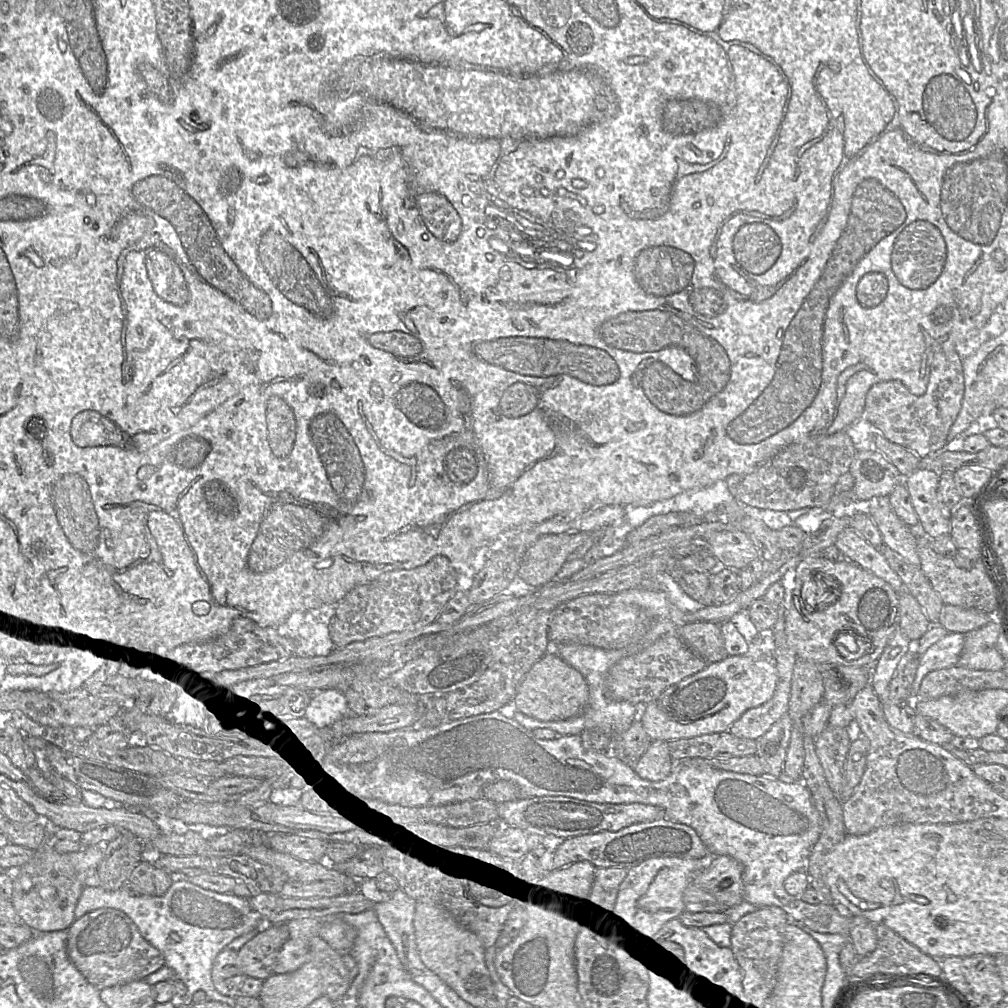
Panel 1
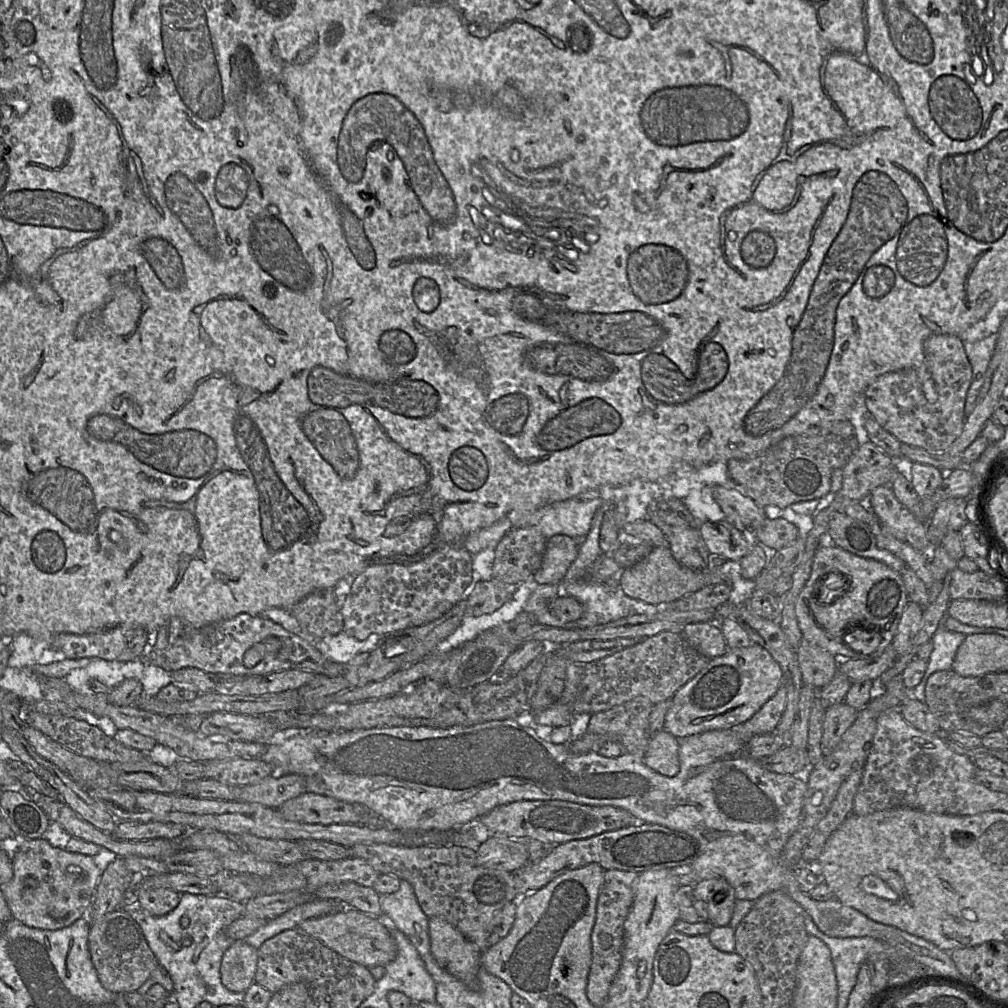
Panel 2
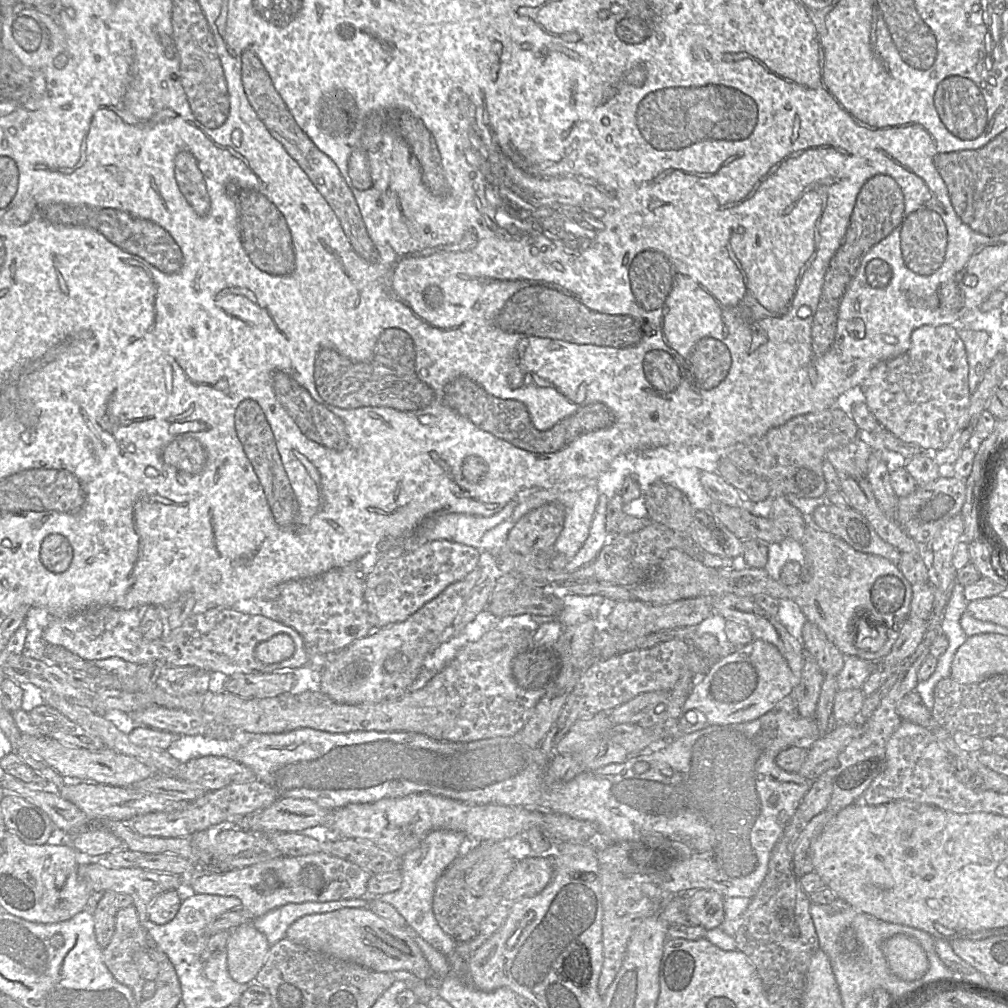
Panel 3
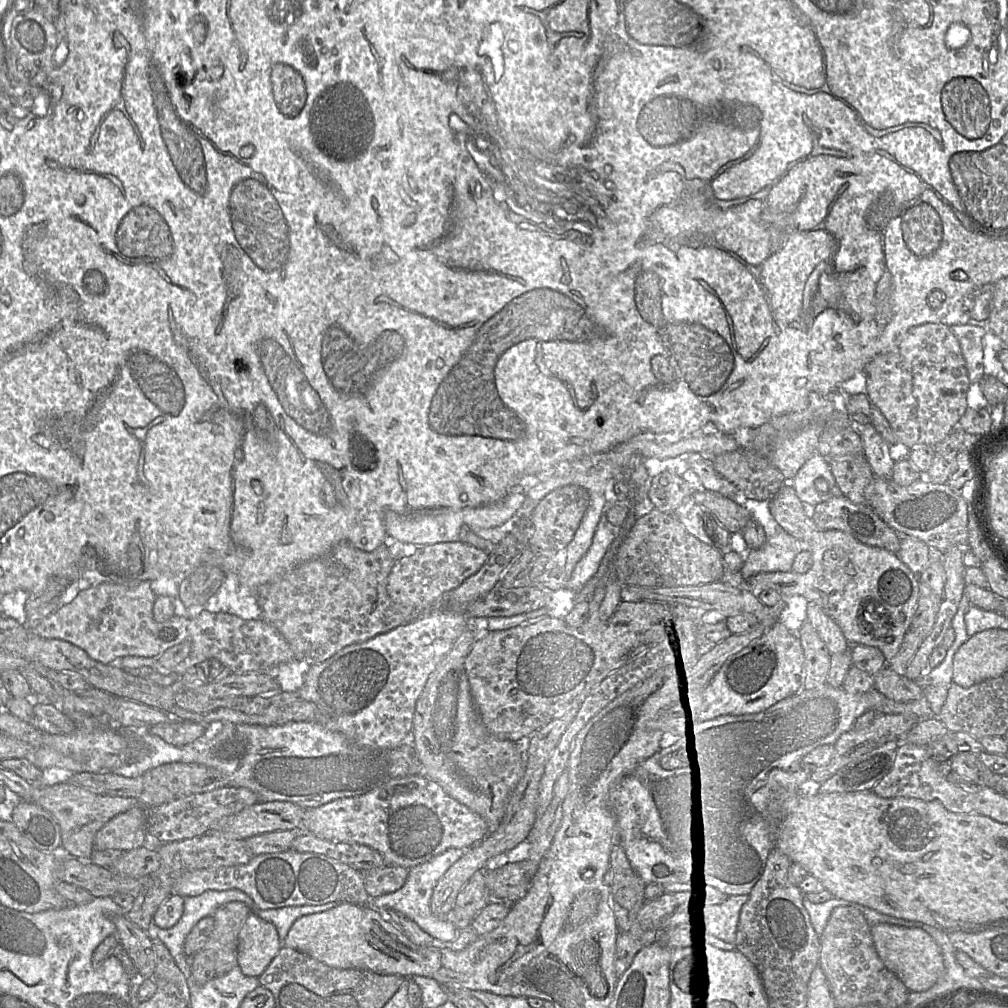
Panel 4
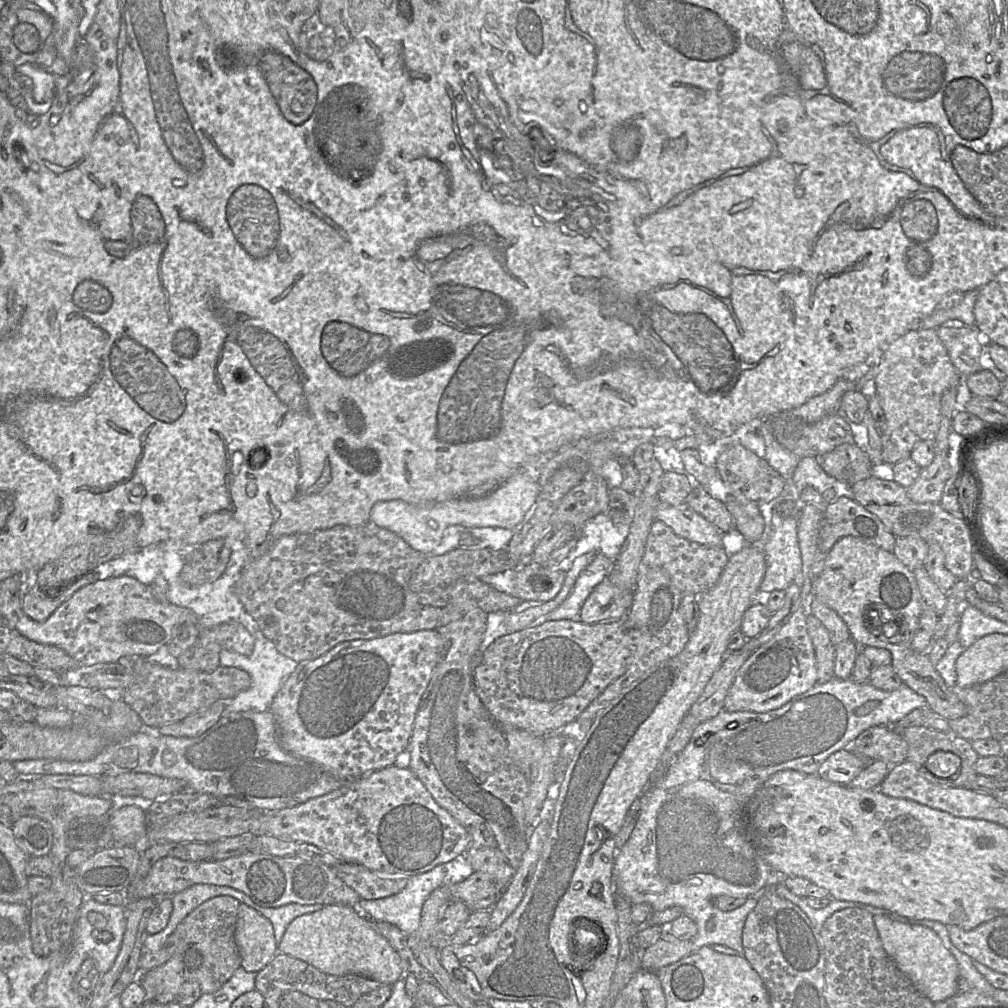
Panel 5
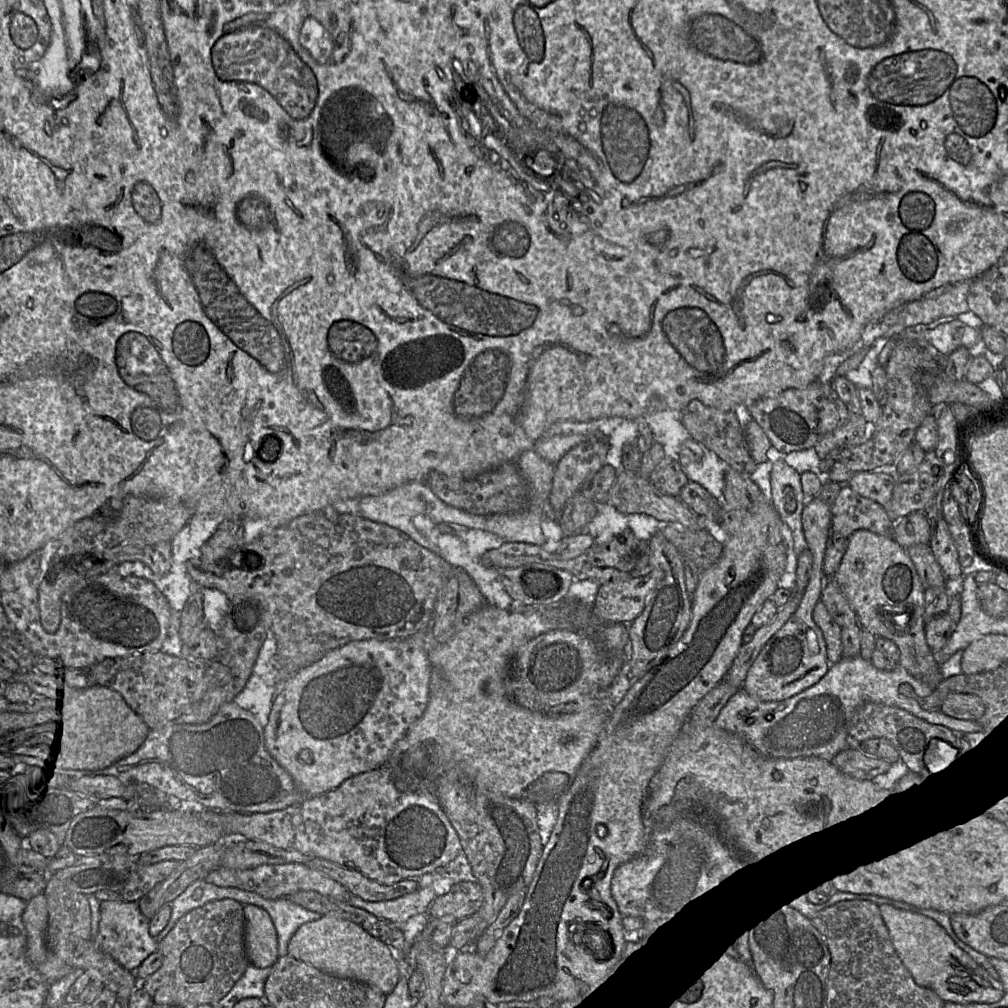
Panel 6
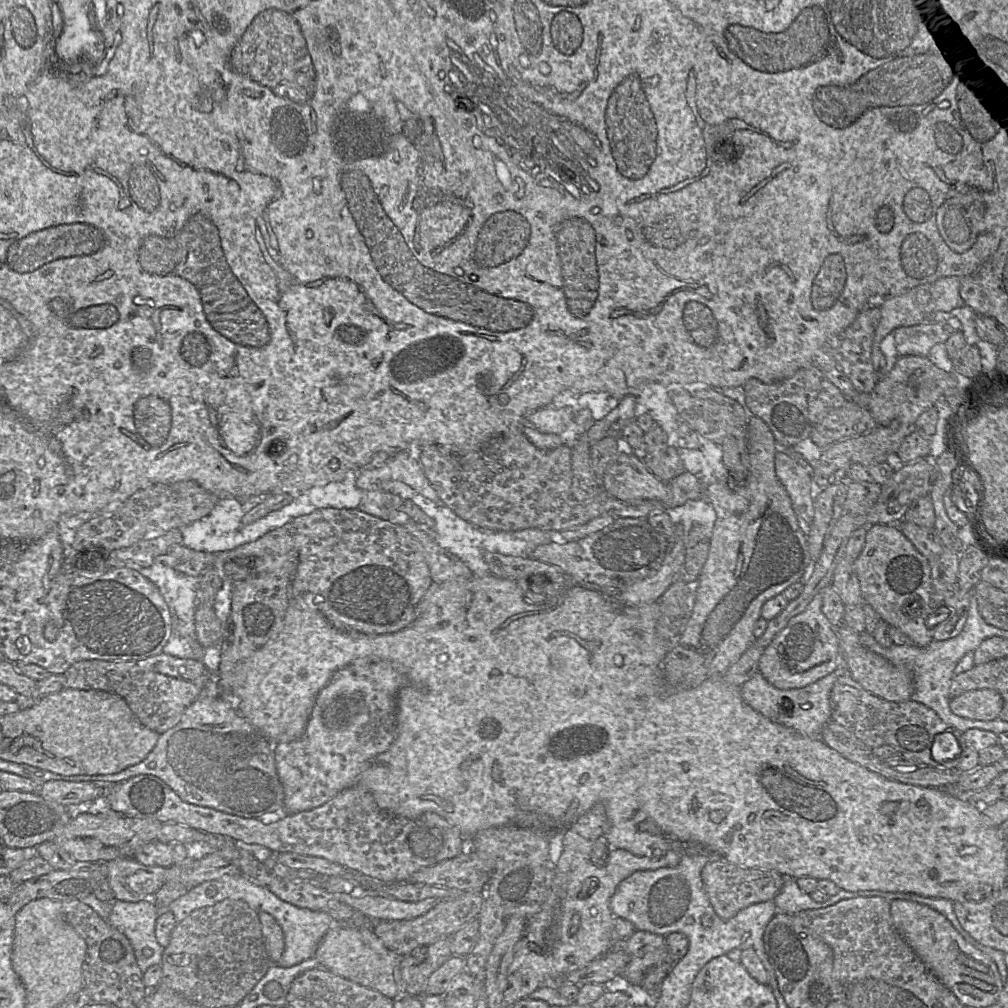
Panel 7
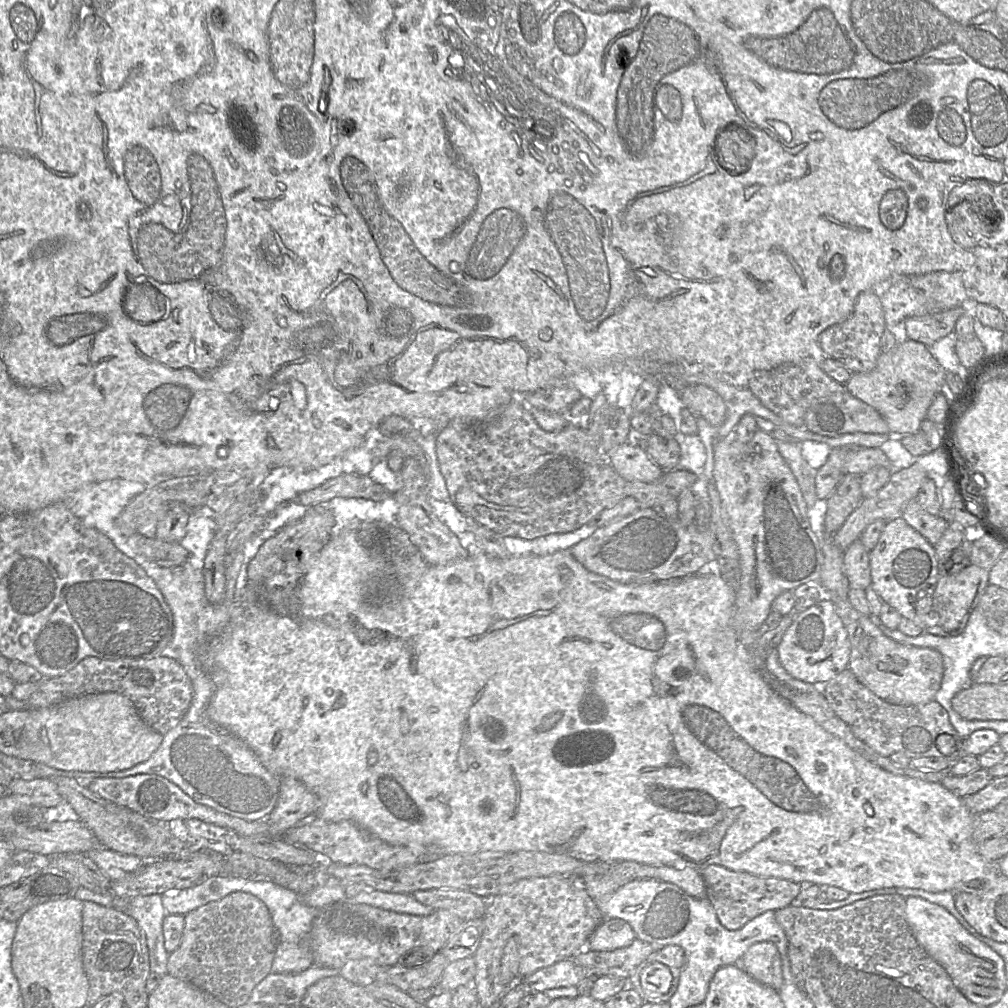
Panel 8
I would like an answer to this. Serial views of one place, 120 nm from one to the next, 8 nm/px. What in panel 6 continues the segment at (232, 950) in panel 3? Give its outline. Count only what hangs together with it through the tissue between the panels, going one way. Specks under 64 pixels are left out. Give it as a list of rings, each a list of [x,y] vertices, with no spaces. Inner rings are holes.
[[[253,904],[244,905],[244,914],[244,947],[250,965],[272,968],[280,956],[277,931],[270,915]]]

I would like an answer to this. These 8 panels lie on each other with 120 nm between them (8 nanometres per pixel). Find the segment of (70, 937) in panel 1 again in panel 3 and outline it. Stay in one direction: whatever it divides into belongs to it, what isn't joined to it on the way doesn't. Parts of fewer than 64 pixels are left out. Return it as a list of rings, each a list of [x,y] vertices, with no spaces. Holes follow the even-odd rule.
[[[135,906],[118,910],[113,937],[102,950],[103,961],[113,977],[132,988],[141,978],[133,955],[139,949],[149,948],[148,933],[140,922]]]

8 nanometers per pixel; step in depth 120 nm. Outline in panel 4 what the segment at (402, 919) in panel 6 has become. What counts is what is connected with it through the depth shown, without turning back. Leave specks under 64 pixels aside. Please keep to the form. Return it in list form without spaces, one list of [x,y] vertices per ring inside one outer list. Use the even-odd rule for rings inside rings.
[[[451,848],[431,860],[414,866],[408,870],[405,884],[397,891],[371,898],[371,902],[379,910],[394,910],[401,913],[418,927],[430,935],[434,941],[453,942],[459,931],[449,920],[441,920],[435,917],[431,911],[431,899],[435,886],[445,872],[460,859],[464,850]]]

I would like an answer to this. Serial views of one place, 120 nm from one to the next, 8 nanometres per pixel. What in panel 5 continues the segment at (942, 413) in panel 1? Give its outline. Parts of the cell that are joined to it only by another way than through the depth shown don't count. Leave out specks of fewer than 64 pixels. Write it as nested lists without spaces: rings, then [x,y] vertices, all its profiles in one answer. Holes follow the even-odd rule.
[[[936,328],[910,330],[889,344],[874,377],[876,396],[885,415],[883,462],[894,465],[910,458],[918,441],[935,439],[942,419],[941,397],[949,387],[958,386],[960,378]]]

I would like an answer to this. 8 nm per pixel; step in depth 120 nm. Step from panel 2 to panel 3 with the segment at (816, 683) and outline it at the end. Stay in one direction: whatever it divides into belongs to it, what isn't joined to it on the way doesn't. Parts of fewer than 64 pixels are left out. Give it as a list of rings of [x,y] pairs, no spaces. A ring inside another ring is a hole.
[[[806,621],[801,642],[805,652],[815,658],[824,676],[837,676],[842,670],[846,656],[827,639],[817,625]]]

